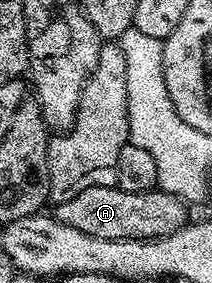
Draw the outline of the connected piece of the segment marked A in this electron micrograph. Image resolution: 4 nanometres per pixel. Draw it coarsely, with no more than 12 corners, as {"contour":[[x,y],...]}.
{"contour":[[82,189],[54,217],[90,237],[161,239],[185,222],[159,189]]}

